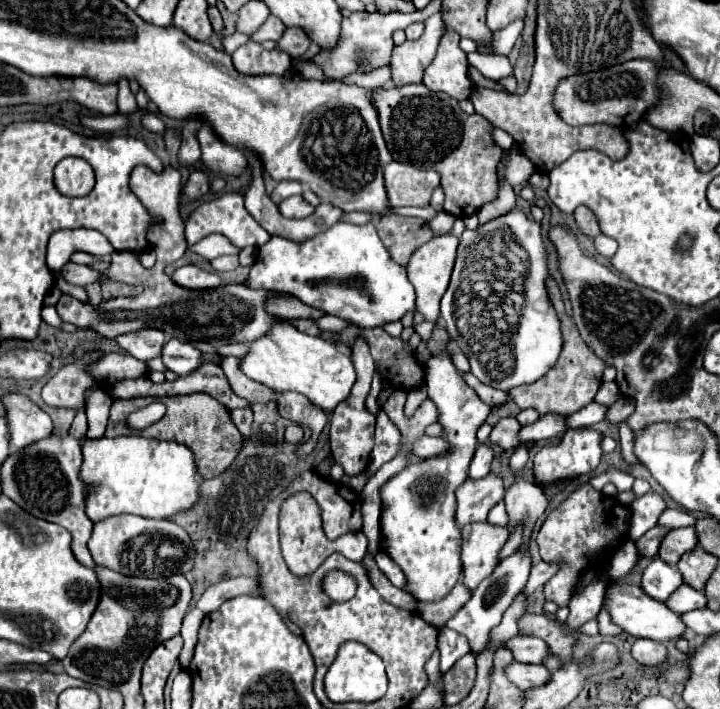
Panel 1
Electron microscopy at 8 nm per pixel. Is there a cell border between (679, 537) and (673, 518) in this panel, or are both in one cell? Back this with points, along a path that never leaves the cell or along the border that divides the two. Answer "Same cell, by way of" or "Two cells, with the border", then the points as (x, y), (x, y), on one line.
Two cells, with the border (669, 529), (683, 528), (686, 526), (694, 527)

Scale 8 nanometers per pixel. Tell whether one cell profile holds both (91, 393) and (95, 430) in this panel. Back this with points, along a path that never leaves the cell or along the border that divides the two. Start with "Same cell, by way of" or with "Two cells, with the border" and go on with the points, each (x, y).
Same cell, by way of (94, 412)

